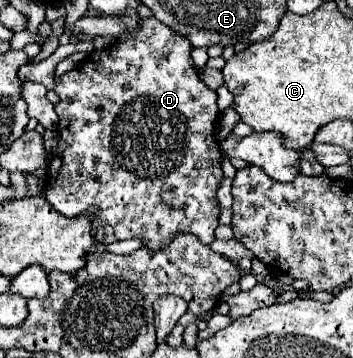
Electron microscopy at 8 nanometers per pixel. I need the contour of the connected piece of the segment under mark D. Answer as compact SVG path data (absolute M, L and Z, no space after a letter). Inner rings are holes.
M145 18L139 20L139 28L135 28L133 38L127 38L123 42L115 42L103 50L95 50L89 60L61 76L59 82L55 82L55 92L61 98L61 102L55 106L55 112L59 116L59 148L57 152L51 154L51 162L47 168L47 186L45 186L45 198L47 202L63 216L67 218L77 218L81 214L89 214L93 220L93 238L95 242L101 244L111 244L117 240L127 240L127 238L141 238L145 248L151 252L163 250L177 234L193 234L197 236L203 244L211 244L215 240L215 228L219 226L219 204L217 204L217 188L223 178L221 170L221 156L219 156L219 144L215 138L215 126L219 120L219 108L217 108L217 92L211 90L197 74L193 68L193 58L191 58L193 46L191 42L173 32L171 28L165 28L159 20Z

